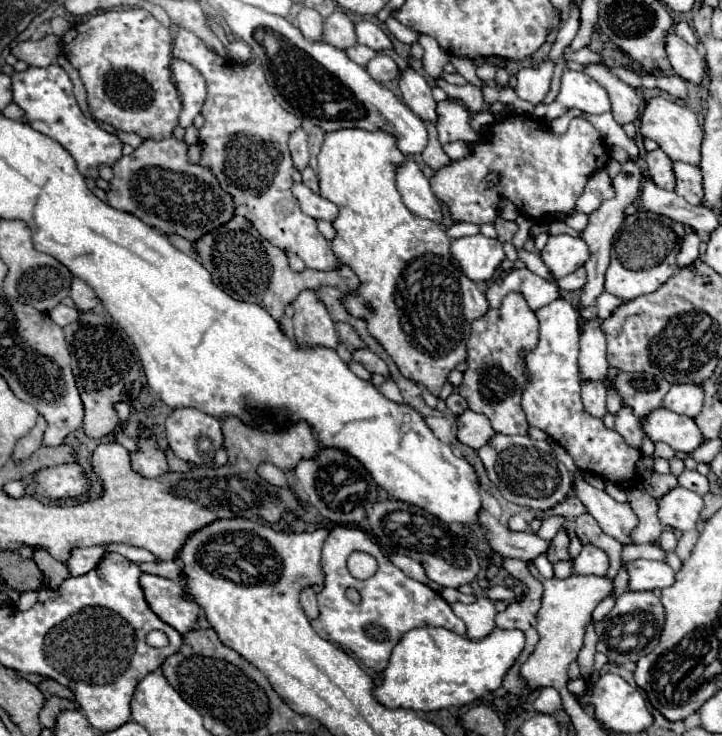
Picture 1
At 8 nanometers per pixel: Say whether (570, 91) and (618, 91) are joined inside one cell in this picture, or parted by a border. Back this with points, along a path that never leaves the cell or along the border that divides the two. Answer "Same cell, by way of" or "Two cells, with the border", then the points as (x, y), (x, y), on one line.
Two cells, with the border (582, 70), (583, 73), (589, 75), (591, 79), (594, 79), (607, 91), (611, 112)

